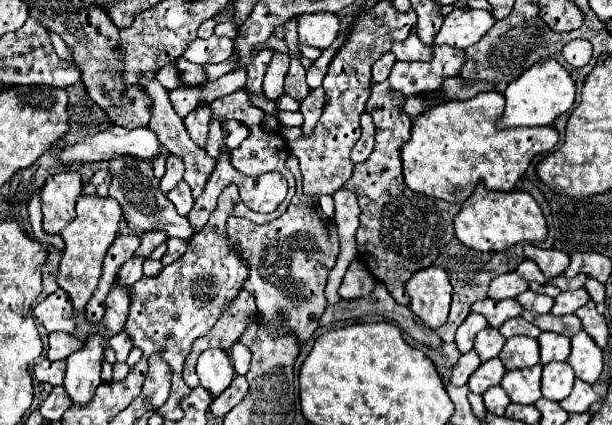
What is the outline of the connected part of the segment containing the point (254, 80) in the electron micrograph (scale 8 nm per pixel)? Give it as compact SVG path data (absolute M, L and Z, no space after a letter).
M263 50L263 52L259 52L259 56L255 56L255 60L251 60L251 64L247 66L247 86L249 86L251 90L261 92L265 68L269 66L271 56L273 56L273 50Z

